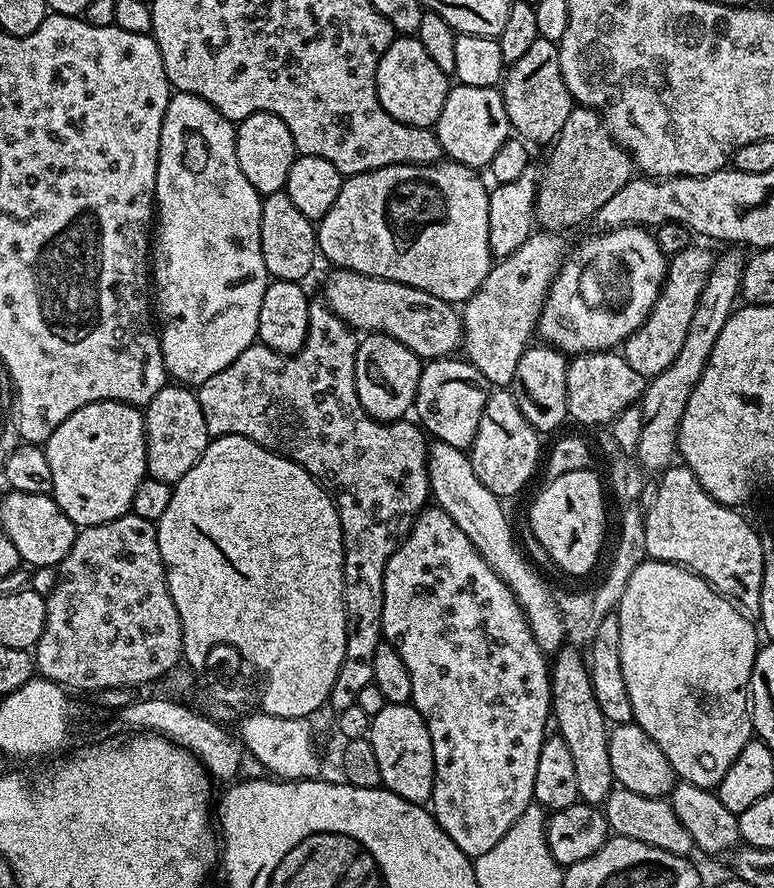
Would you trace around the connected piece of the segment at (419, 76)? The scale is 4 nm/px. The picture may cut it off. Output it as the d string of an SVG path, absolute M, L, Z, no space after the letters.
M412 34L397 35L376 67L376 89L382 106L395 120L413 124L415 128L432 128L435 125L442 114L449 87L449 73L442 71L438 62L426 54L426 46L422 46L420 39Z

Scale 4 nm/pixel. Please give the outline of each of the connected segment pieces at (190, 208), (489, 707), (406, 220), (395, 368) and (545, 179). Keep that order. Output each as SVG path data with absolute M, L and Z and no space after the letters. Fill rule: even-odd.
M177 91L169 100L167 112L164 115L163 128L160 131L159 164L156 167L156 225L152 242L151 259L158 263L161 275L157 283L160 286L160 296L168 296L168 308L172 312L164 312L160 321L168 324L168 336L172 336L172 344L176 344L176 352L165 352L168 360L180 368L180 372L192 372L192 386L202 386L211 380L214 374L233 364L257 339L260 331L260 312L264 309L264 295L270 283L270 275L266 262L263 261L263 250L260 245L260 216L262 196L243 174L236 152L236 128L222 113L217 112L213 105L205 99L188 92Z
M433 508L432 511L429 509L419 513L413 519L407 536L400 541L400 547L388 561L392 563L392 572L396 572L396 580L400 580L400 588L404 588L404 596L408 596L408 636L404 636L404 652L408 652L412 660L416 660L416 680L420 680L420 688L424 688L420 704L424 704L424 708L428 708L428 712L432 712L432 716L440 720L440 724L432 724L430 728L440 728L440 732L444 732L444 740L448 740L448 784L452 784L452 796L456 796L456 804L464 808L464 820L480 828L480 844L484 844L484 848L492 852L507 837L516 820L534 803L538 762L544 741L550 732L548 724L550 728L552 716L549 661L546 653L538 646L514 593L505 586L504 579L486 563L466 534L444 511Z
M433 162L430 164L391 164L385 168L372 168L369 172L360 172L356 176L347 177L334 202L334 206L319 221L318 236L332 248L340 251L344 259L345 269L362 272L366 276L378 276L382 280L393 280L404 288L420 288L424 292L434 294L438 298L449 302L465 302L471 300L479 291L489 271L494 265L494 257L490 250L490 210L488 209L489 189L484 189L484 184L479 180L473 169L467 168L464 164L455 162Z
M383 331L371 333L359 343L356 352L355 385L361 408L379 423L393 423L403 419L403 415L408 410L410 412L415 403L421 369L422 360L419 360L406 345L399 344L392 334L385 334ZM367 378L370 383L377 384L370 394L364 391L364 381Z
M586 106L575 107L572 112L567 116L566 122L563 123L563 128L555 137L553 146L554 150L550 156L550 162L546 168L546 174L541 175L537 185L536 193L536 220L539 225L548 228L563 228L562 226L572 226L584 221L586 218L591 219L596 212L606 204L618 192L622 186L628 184L628 181L633 177L634 174L634 161L631 155L619 144L619 141L612 135L611 131L601 122L596 122L597 116L593 109Z

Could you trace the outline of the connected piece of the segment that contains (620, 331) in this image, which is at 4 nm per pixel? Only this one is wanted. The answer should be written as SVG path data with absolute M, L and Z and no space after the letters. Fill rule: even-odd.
M625 226L599 233L593 240L588 240L576 253L569 255L560 265L560 272L548 296L544 300L542 313L542 332L548 335L547 343L555 346L564 354L581 352L598 352L612 350L623 345L632 333L644 324L644 319L652 313L660 290L664 287L664 274L668 271L668 260L660 249L657 237L644 226ZM617 251L622 254L629 265L636 267L632 277L632 295L621 299L615 306L587 305L579 293L582 272L593 261L598 252Z

